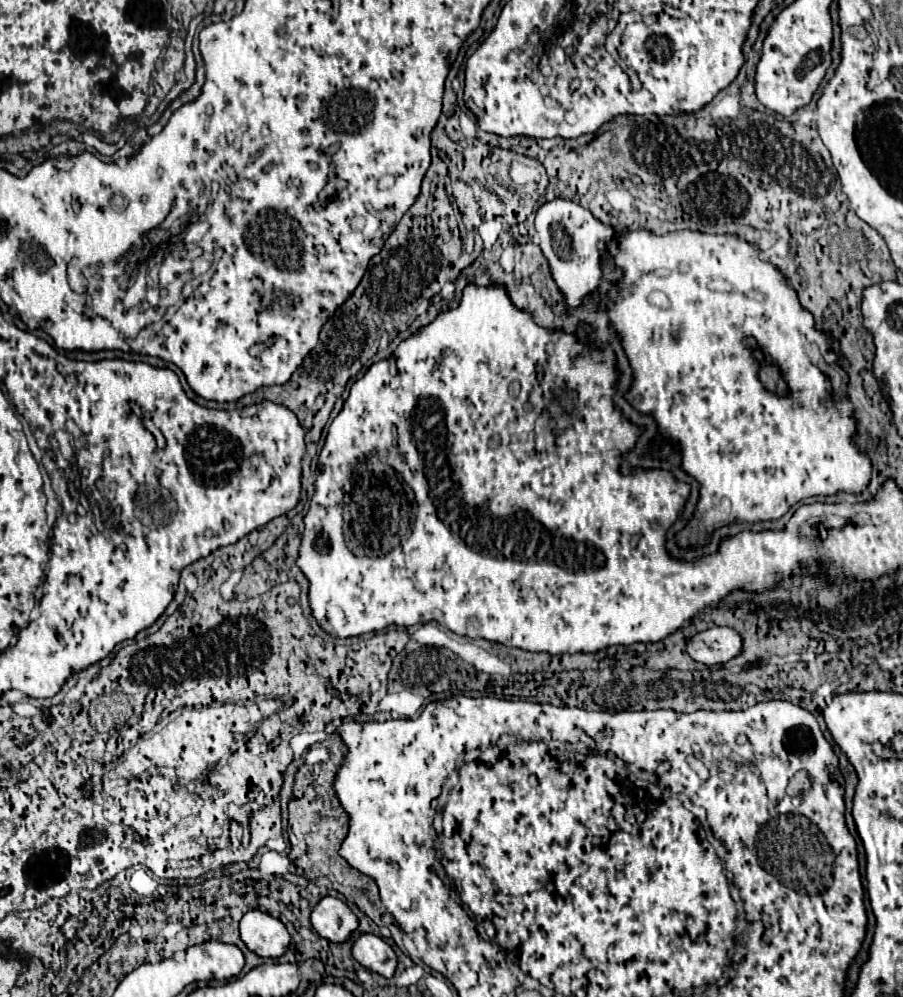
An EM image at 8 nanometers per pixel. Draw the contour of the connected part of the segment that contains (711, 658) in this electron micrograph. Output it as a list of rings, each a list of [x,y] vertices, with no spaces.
[[[712,628],[690,640],[688,654],[702,664],[726,664],[742,652],[742,636],[732,628]]]

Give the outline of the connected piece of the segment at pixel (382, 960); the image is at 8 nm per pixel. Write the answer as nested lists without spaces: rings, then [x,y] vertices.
[[[360,934],[360,938],[354,942],[352,954],[370,972],[382,974],[386,978],[392,978],[396,972],[398,966],[396,952],[374,934]]]

